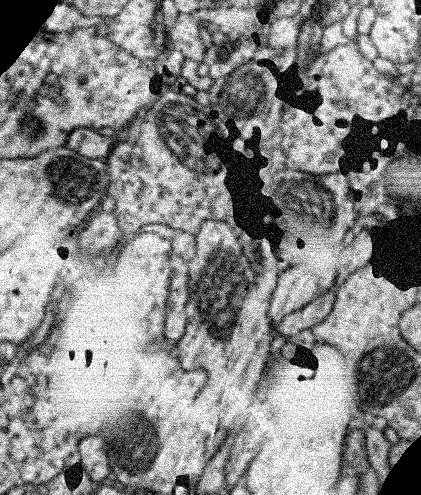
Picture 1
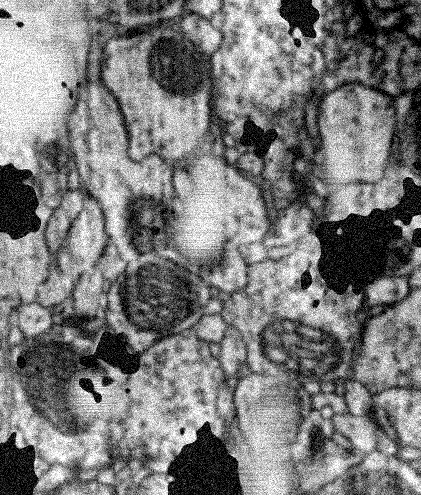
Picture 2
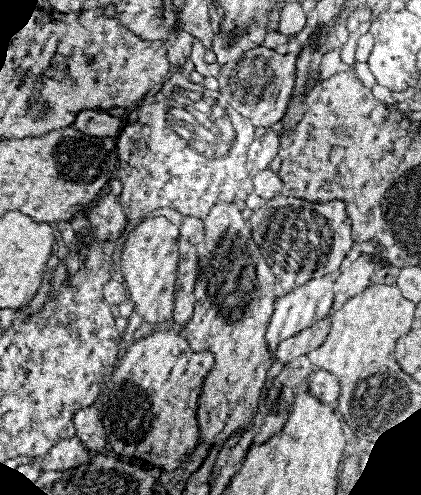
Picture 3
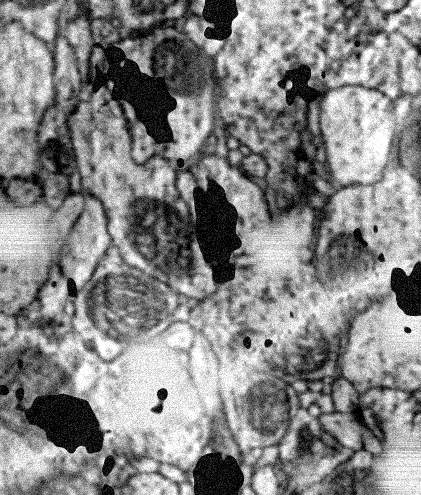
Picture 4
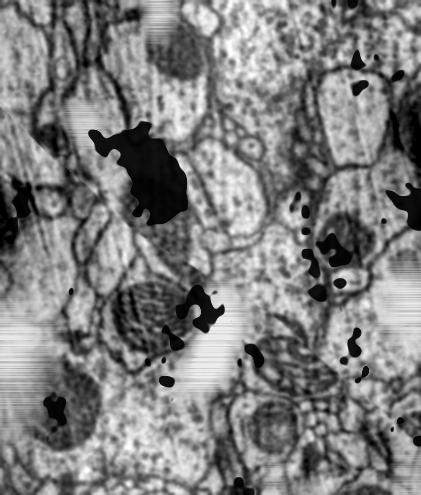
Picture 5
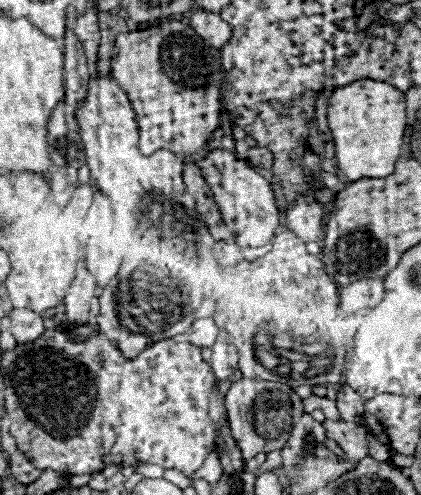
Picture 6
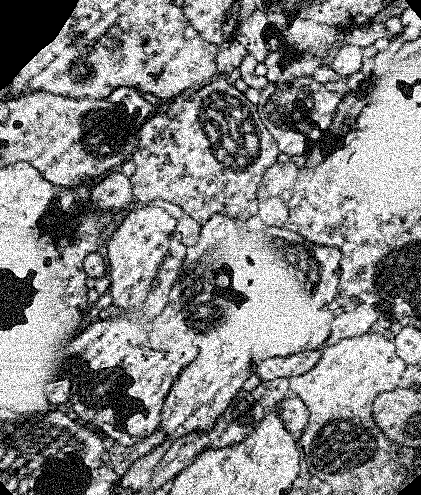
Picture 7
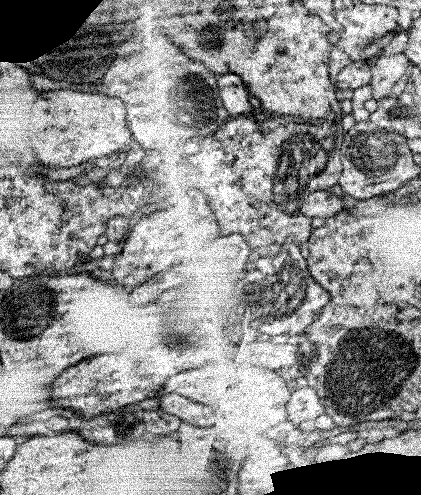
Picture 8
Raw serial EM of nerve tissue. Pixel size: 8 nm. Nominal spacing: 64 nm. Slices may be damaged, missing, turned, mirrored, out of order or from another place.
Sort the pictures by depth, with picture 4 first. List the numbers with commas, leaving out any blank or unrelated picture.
4, 5, 7, 1, 8, 2, 6, 3

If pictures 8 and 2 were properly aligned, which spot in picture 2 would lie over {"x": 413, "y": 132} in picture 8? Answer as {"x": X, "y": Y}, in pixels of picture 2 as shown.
{"x": 295, "y": 452}

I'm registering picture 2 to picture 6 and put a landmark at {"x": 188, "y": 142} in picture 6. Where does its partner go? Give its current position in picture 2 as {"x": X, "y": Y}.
{"x": 178, "y": 147}

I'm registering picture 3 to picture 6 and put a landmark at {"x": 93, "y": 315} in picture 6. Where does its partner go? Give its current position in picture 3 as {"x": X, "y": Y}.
{"x": 352, "y": 257}

